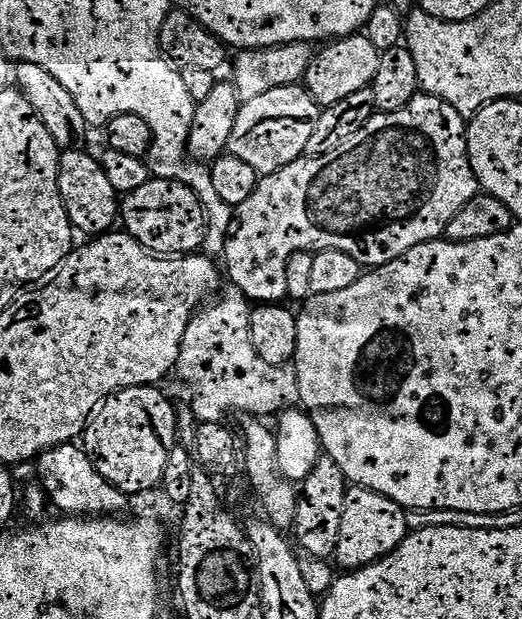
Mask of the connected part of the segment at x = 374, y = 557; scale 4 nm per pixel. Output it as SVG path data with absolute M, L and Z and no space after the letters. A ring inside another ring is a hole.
M350 486L345 492L343 525L339 529L339 545L335 563L346 572L358 571L387 557L408 537L411 524L405 508L366 487Z

